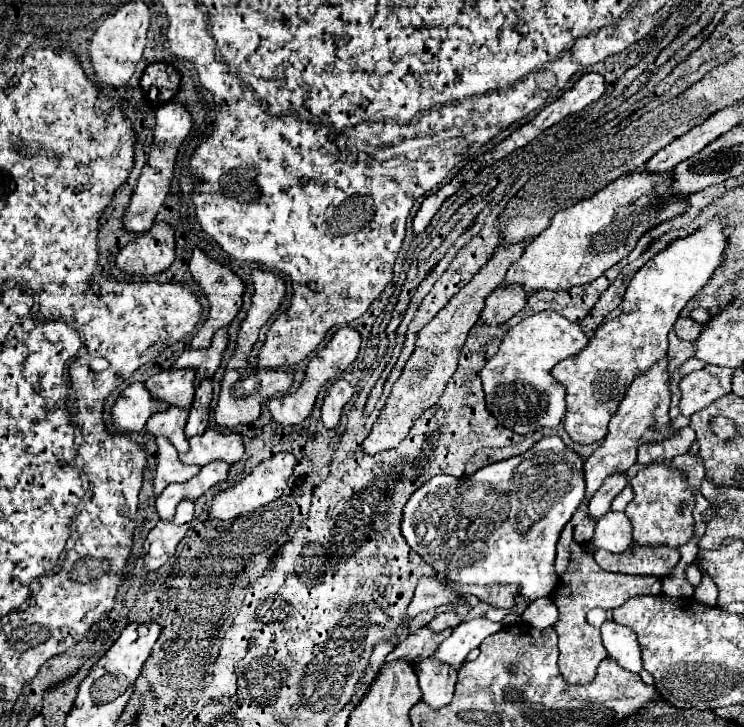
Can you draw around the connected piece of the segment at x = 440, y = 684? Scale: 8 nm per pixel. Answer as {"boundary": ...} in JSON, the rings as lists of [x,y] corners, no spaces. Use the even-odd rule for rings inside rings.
{"boundary":[[[432,657],[420,661],[414,665],[414,669],[422,689],[422,701],[434,709],[440,709],[452,701],[458,669],[452,669],[450,665],[444,665]]]}

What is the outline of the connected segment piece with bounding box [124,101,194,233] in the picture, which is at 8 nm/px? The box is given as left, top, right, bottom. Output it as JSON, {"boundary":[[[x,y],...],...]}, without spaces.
{"boundary":[[[170,101],[166,105],[162,105],[156,111],[156,129],[154,129],[154,143],[152,143],[152,151],[150,157],[142,169],[142,177],[138,179],[138,185],[134,189],[132,201],[126,209],[126,217],[124,217],[124,227],[126,231],[136,231],[136,233],[144,233],[152,227],[154,217],[158,213],[158,209],[162,207],[168,191],[170,191],[170,183],[174,177],[174,163],[176,163],[176,155],[178,149],[182,145],[182,141],[188,137],[188,133],[192,131],[192,115],[188,113],[188,109],[184,105],[180,105],[178,101]]]}

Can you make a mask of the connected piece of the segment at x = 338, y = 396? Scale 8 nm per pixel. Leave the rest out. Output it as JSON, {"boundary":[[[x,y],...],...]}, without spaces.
{"boundary":[[[338,379],[332,389],[328,391],[324,405],[322,405],[322,423],[328,425],[326,429],[336,429],[336,425],[340,423],[340,415],[344,405],[350,401],[352,397],[352,385],[344,379]]]}

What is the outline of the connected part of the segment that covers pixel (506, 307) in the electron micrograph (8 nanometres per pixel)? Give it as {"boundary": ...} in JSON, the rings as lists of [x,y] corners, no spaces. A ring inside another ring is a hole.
{"boundary":[[[502,285],[494,289],[486,299],[486,307],[480,313],[480,321],[488,325],[506,323],[526,307],[526,299],[528,299],[526,295],[528,293],[524,291],[522,285]]]}

